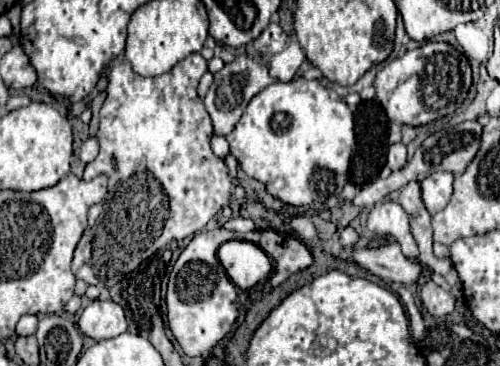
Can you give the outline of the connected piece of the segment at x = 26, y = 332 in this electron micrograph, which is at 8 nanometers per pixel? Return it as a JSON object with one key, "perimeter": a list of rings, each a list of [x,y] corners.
{"perimeter":[[[28,314],[28,316],[20,318],[16,332],[18,332],[18,336],[30,336],[30,334],[36,332],[36,328],[38,328],[38,318],[32,316],[32,314]]]}

